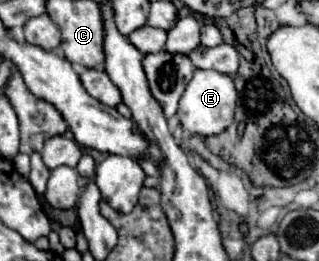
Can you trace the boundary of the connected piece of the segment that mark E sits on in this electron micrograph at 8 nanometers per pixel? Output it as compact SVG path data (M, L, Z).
M196 70L184 90L184 96L180 98L180 106L178 106L180 124L192 136L202 136L202 138L216 136L232 124L236 100L238 100L238 92L230 76L224 76L216 70Z

